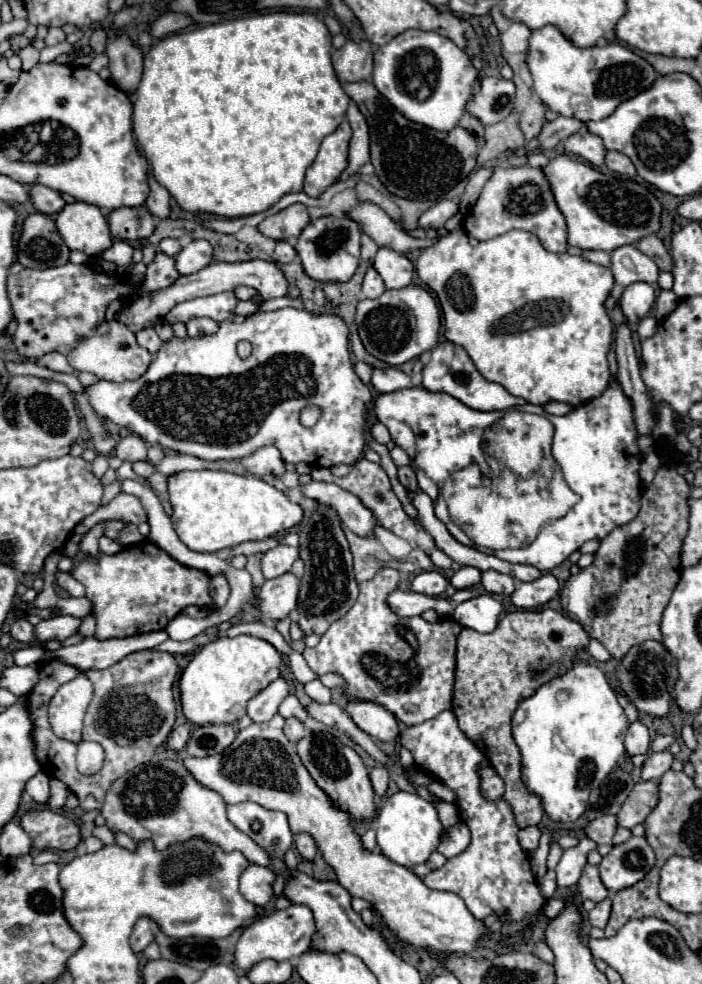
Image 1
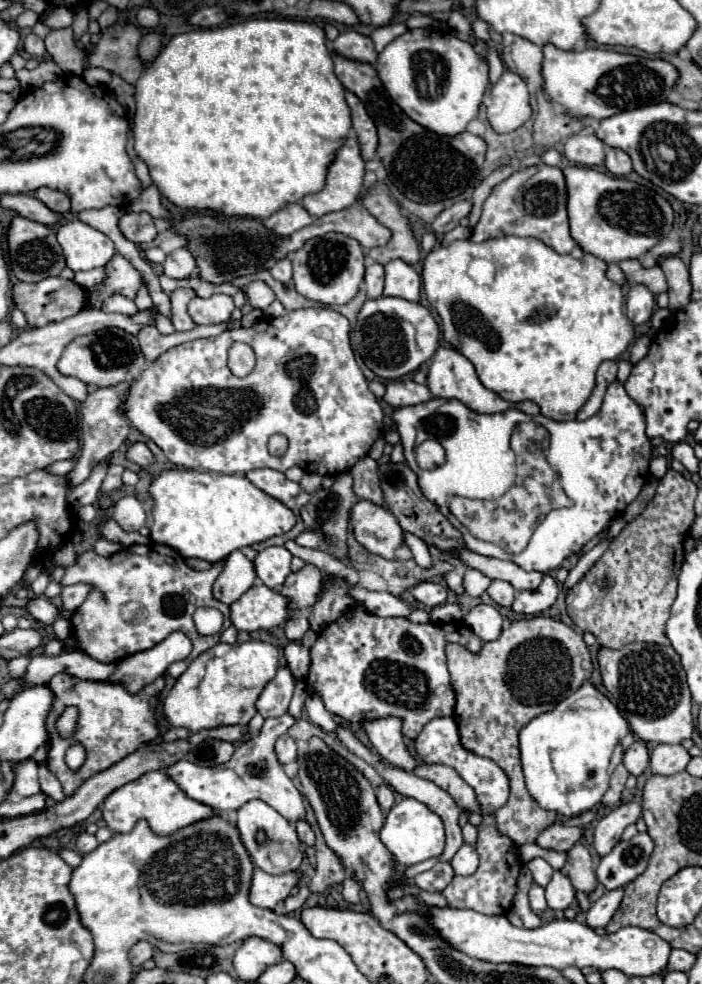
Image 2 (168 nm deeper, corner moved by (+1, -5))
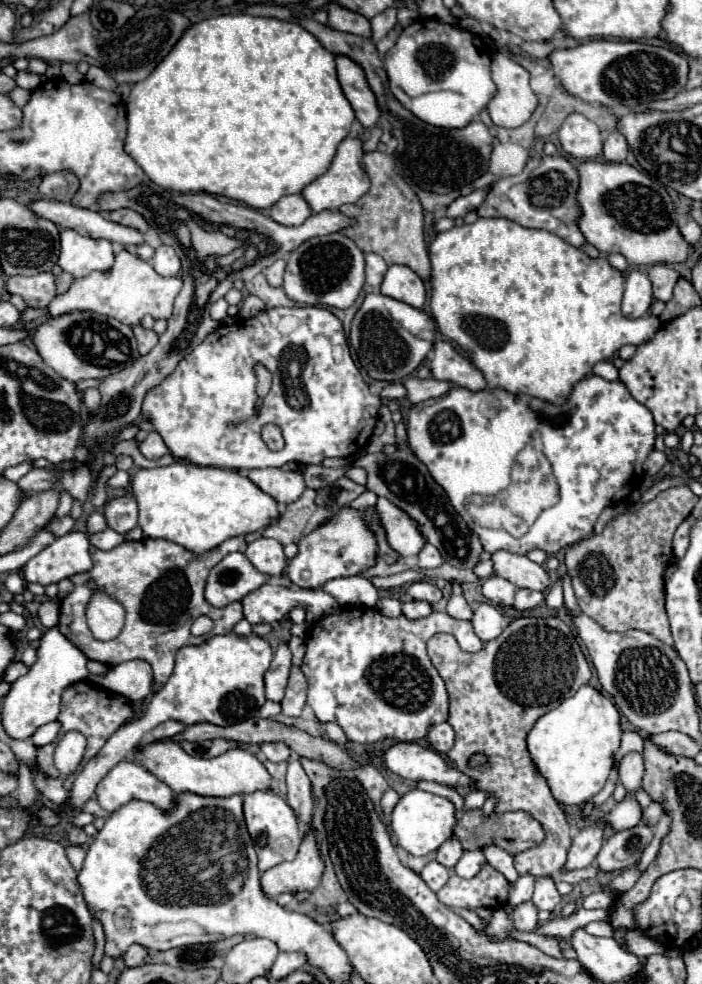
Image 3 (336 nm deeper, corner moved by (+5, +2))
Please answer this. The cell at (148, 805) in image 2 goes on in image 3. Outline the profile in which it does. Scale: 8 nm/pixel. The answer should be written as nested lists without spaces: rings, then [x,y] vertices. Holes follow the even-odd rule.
[[[134,761],[114,765],[102,783],[98,783],[96,799],[100,807],[110,813],[132,799],[154,803],[164,811],[174,807],[174,791]]]

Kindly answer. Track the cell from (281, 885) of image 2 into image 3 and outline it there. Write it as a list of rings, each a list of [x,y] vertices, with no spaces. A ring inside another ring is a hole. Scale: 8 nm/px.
[[[308,831],[300,843],[300,851],[294,861],[284,861],[262,873],[262,891],[268,897],[276,897],[280,893],[312,891],[318,887],[324,871],[324,861],[320,857],[316,837]]]

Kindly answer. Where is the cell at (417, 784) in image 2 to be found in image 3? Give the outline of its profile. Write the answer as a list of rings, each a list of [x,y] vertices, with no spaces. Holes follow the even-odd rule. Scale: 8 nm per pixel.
[[[450,837],[448,841],[444,841],[444,843],[440,845],[436,861],[442,863],[444,867],[448,867],[448,869],[454,869],[460,857],[462,857],[462,847],[460,847],[460,843],[458,843],[456,839]]]

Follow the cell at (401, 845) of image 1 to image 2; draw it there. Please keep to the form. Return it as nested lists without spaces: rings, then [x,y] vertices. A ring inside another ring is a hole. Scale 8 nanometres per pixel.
[[[404,798],[402,802],[394,804],[386,816],[386,822],[380,830],[382,844],[390,850],[394,860],[402,866],[412,866],[424,862],[432,856],[440,856],[444,850],[444,824],[438,814],[430,812],[422,802],[414,798]]]

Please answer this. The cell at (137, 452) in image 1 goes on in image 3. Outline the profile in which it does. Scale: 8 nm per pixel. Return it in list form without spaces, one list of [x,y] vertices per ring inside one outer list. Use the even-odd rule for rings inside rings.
[[[156,431],[148,433],[148,437],[140,443],[140,451],[148,459],[160,459],[162,455],[168,455],[168,447]]]

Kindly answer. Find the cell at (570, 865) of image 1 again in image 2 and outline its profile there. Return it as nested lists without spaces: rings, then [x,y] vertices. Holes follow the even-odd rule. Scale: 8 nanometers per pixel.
[[[556,870],[552,880],[546,886],[548,906],[552,910],[566,910],[574,902],[574,898],[576,898],[574,894],[576,894],[576,890],[574,890],[574,886],[570,886],[570,878],[566,878],[566,874]]]

